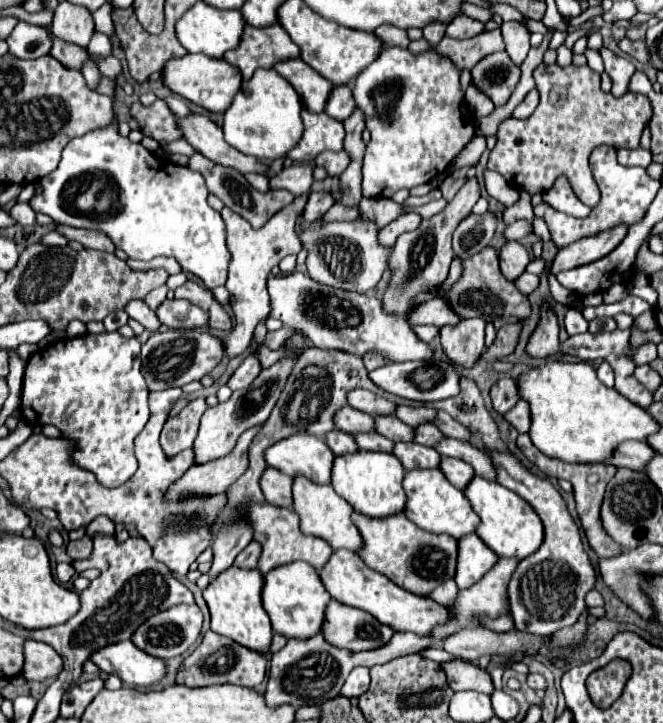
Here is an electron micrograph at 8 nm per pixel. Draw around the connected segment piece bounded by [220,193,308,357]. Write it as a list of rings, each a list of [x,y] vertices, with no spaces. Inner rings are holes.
[[[304,193],[302,197],[296,197],[292,205],[284,207],[282,211],[278,211],[264,227],[260,229],[252,229],[250,223],[240,217],[238,213],[230,211],[228,207],[224,207],[222,219],[226,223],[226,233],[228,233],[228,249],[232,253],[232,261],[230,261],[230,271],[228,271],[228,281],[226,281],[226,289],[230,293],[230,303],[236,315],[236,327],[232,333],[224,335],[224,345],[226,345],[226,355],[228,357],[236,357],[240,353],[244,353],[250,345],[254,327],[270,317],[270,295],[266,291],[266,279],[270,277],[272,267],[276,267],[286,255],[290,253],[298,253],[302,249],[300,239],[294,233],[294,223],[296,217],[302,213],[304,205],[306,205],[308,193]]]

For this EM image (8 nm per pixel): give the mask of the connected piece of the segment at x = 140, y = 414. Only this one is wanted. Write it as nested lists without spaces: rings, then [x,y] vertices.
[[[86,333],[74,339],[58,339],[36,351],[26,365],[22,385],[22,417],[32,425],[56,425],[66,439],[76,441],[74,463],[94,471],[104,487],[118,487],[136,473],[134,437],[150,417],[148,387],[140,371],[140,343],[136,337],[126,339],[118,333]]]

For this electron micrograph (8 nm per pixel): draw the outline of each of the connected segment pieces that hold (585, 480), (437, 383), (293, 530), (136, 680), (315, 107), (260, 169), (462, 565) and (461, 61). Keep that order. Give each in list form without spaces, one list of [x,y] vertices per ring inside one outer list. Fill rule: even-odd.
[[[518,435],[518,449],[524,453],[524,457],[528,461],[532,461],[540,471],[544,471],[548,477],[556,477],[556,479],[568,479],[574,487],[574,497],[576,497],[576,507],[578,507],[578,515],[582,521],[582,527],[588,535],[588,541],[592,545],[592,549],[600,555],[600,557],[616,557],[620,553],[624,553],[624,547],[620,547],[616,541],[610,539],[610,535],[604,531],[602,523],[600,523],[600,505],[602,505],[602,497],[604,497],[604,489],[606,483],[614,477],[616,467],[610,467],[606,463],[588,463],[588,465],[570,465],[570,463],[562,463],[560,459],[550,459],[548,455],[542,455],[530,441],[530,435]]]
[[[404,361],[404,363],[388,363],[384,367],[378,367],[374,371],[370,371],[370,379],[384,391],[410,399],[410,401],[422,401],[422,403],[430,403],[430,401],[442,401],[442,399],[450,399],[454,395],[458,395],[460,391],[460,375],[454,367],[454,363],[450,361]]]
[[[252,503],[250,509],[248,509],[248,515],[252,519],[254,539],[262,545],[262,555],[260,555],[260,561],[258,561],[258,571],[262,575],[266,575],[268,571],[272,571],[276,567],[294,563],[294,561],[306,561],[316,571],[320,571],[328,563],[328,559],[332,555],[332,547],[326,541],[318,539],[318,537],[302,535],[300,527],[298,527],[298,515],[292,509]]]
[[[132,641],[102,647],[90,657],[102,671],[118,675],[130,687],[150,687],[164,679],[166,661],[138,649]]]
[[[302,59],[282,61],[274,69],[288,83],[292,83],[292,87],[302,97],[302,103],[308,111],[312,111],[312,113],[324,111],[326,101],[330,97],[330,91],[334,89],[334,85],[328,79],[318,75],[312,67],[306,67],[306,63],[302,63]]]
[[[190,113],[186,117],[176,117],[178,127],[182,127],[182,137],[204,157],[234,167],[240,173],[264,173],[266,167],[260,165],[254,157],[238,153],[234,147],[230,147],[224,141],[222,127],[218,127],[214,121],[210,121],[206,115]]]
[[[470,533],[458,541],[458,569],[454,581],[460,589],[472,587],[494,567],[494,563],[498,563],[498,559],[500,557],[494,555],[494,551],[486,547],[476,533]]]
[[[500,29],[484,31],[484,33],[476,35],[476,37],[462,39],[462,41],[444,37],[438,43],[436,51],[440,55],[448,55],[454,61],[456,67],[460,67],[460,69],[472,69],[486,55],[496,53],[496,51],[504,51],[504,39],[502,39]]]

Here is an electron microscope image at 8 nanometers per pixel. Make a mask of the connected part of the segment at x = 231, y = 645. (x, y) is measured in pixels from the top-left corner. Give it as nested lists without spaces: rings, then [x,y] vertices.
[[[206,631],[202,645],[180,667],[176,683],[188,687],[206,687],[206,685],[220,685],[220,683],[256,687],[264,681],[266,663],[268,663],[268,655],[262,655],[260,651],[250,651],[248,647],[242,647],[240,643],[222,637],[214,631]]]

